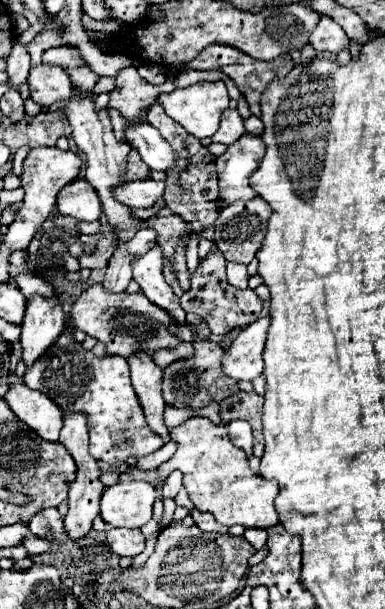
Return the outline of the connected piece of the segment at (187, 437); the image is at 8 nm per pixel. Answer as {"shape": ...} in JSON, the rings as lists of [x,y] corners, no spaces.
{"shape":[[[189,418],[177,428],[169,430],[171,440],[177,442],[177,452],[171,460],[159,466],[159,478],[163,480],[169,472],[183,472],[183,486],[189,492],[191,502],[201,512],[211,512],[215,520],[223,526],[241,524],[245,528],[271,528],[279,524],[279,516],[275,512],[275,496],[279,494],[279,486],[275,480],[265,480],[251,472],[247,464],[245,452],[241,452],[235,444],[231,444],[227,436],[227,428],[223,424],[213,424],[209,418]]]}

